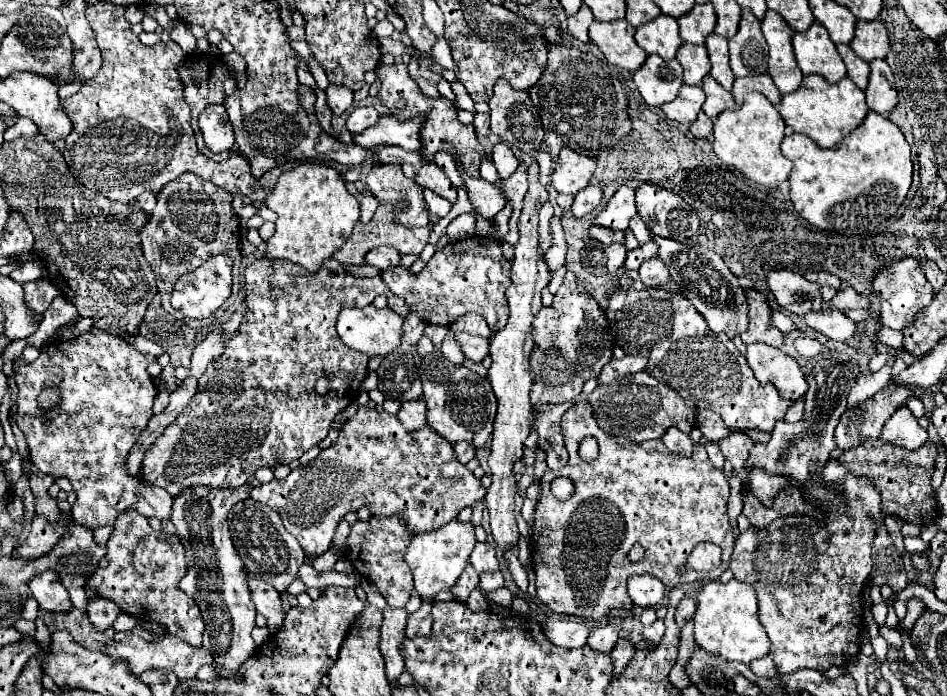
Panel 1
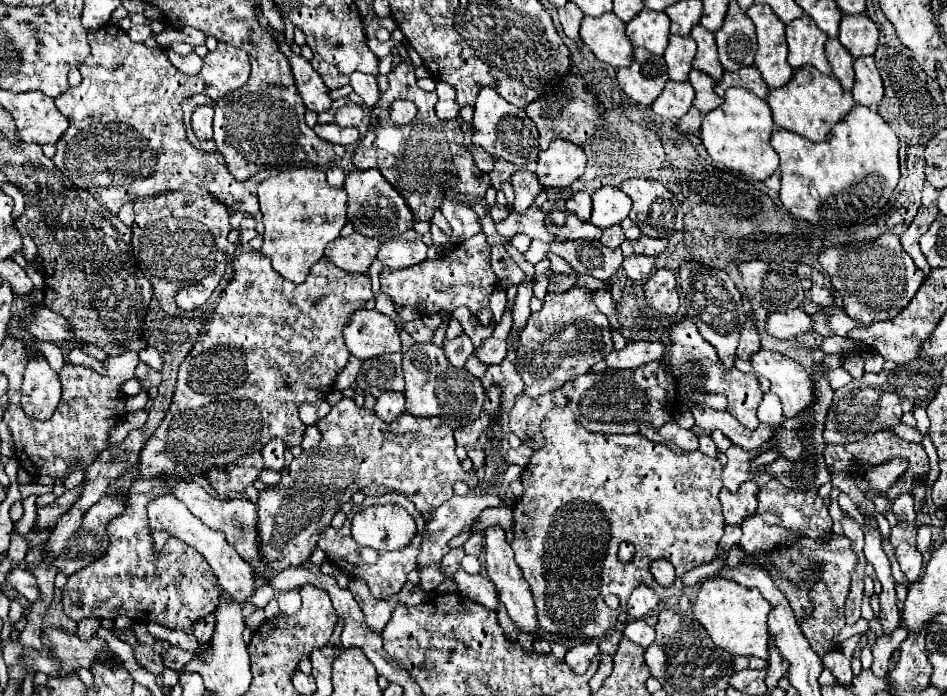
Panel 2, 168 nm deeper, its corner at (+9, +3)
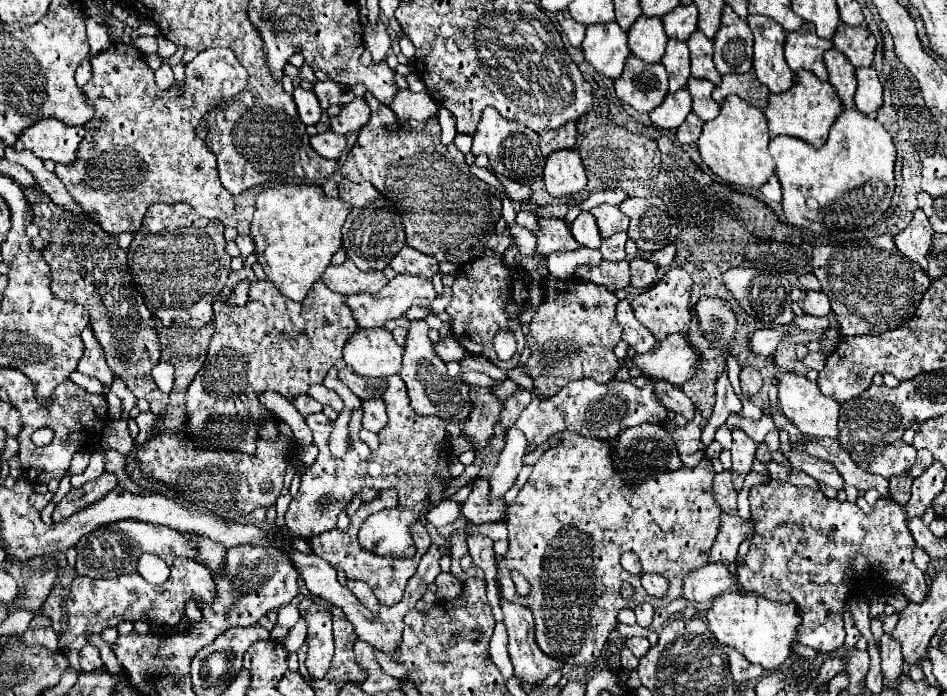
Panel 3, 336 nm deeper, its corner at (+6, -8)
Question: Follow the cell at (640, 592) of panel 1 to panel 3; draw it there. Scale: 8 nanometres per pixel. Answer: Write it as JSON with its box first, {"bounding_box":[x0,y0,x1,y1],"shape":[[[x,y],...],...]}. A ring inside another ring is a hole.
{"bounding_box":[635,603,653,627],"shape":[[[639,603],[635,607],[635,615],[637,615],[637,623],[641,627],[651,627],[651,623],[653,623],[653,607],[649,603]]]}

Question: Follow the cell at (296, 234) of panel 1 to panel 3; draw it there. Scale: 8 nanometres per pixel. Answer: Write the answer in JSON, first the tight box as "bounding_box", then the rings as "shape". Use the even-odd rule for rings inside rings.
{"bounding_box":[251,185,349,301],"shape":[[[277,185],[257,195],[251,221],[257,263],[269,281],[291,301],[303,301],[313,283],[329,267],[333,253],[341,247],[341,227],[349,213],[341,199],[325,197],[317,185]]]}

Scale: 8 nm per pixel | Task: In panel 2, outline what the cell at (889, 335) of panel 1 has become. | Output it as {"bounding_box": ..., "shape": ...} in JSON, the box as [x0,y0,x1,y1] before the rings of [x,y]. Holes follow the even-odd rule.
{"bounding_box":[828,310,862,338],"shape":[[[836,310],[836,312],[832,312],[828,326],[830,326],[830,330],[832,330],[834,334],[838,334],[838,336],[844,336],[844,338],[846,338],[850,330],[860,328],[862,324],[858,324],[856,320],[850,320],[850,316],[846,316],[846,312]]]}

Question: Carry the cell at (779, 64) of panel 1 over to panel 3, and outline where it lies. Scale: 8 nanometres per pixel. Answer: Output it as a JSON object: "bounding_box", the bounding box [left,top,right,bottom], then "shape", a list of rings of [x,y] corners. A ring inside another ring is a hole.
{"bounding_box":[747,15,793,93],"shape":[[[751,15],[747,17],[749,27],[755,35],[753,69],[757,79],[769,87],[771,93],[783,93],[793,85],[793,71],[783,59],[785,31],[773,19]]]}

